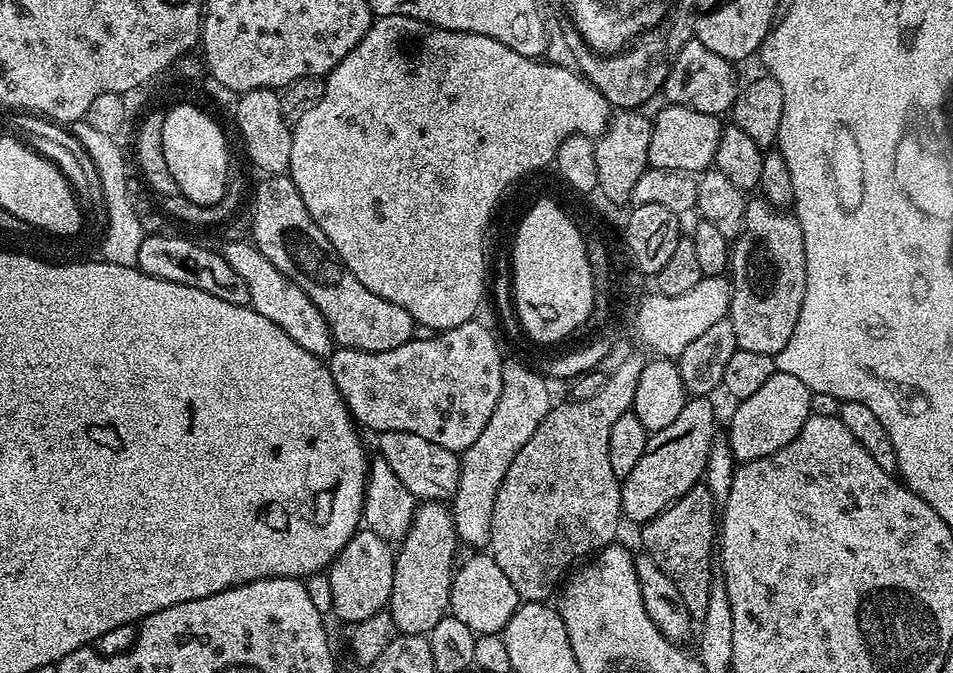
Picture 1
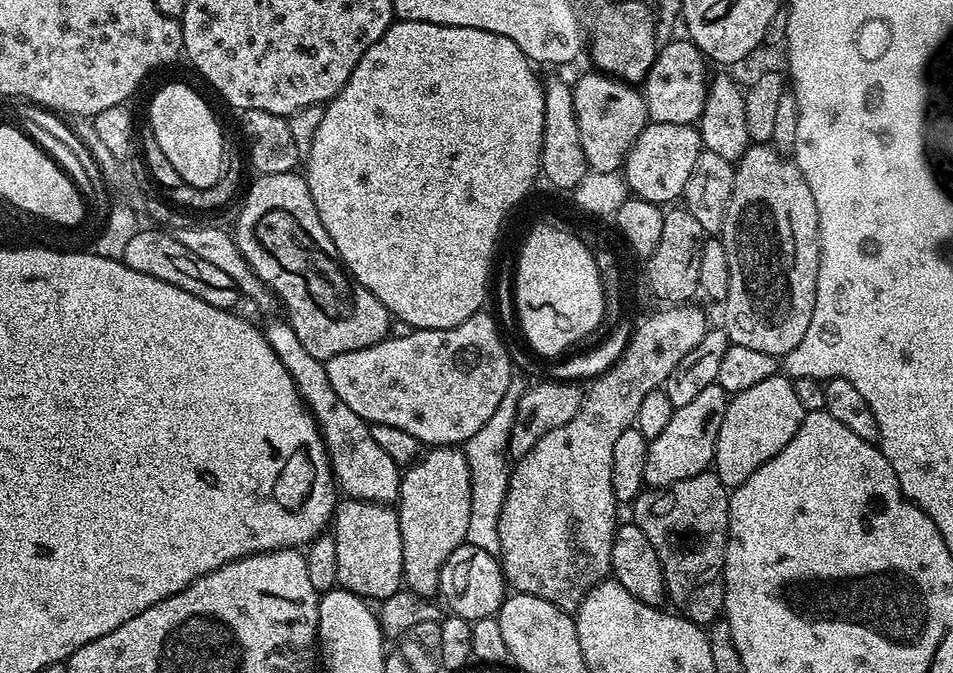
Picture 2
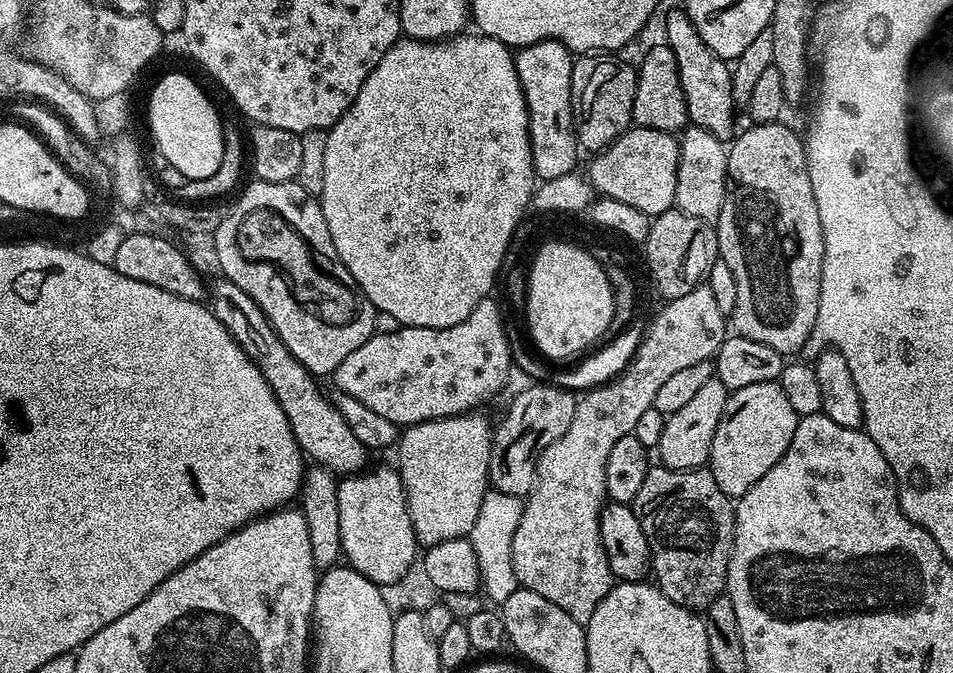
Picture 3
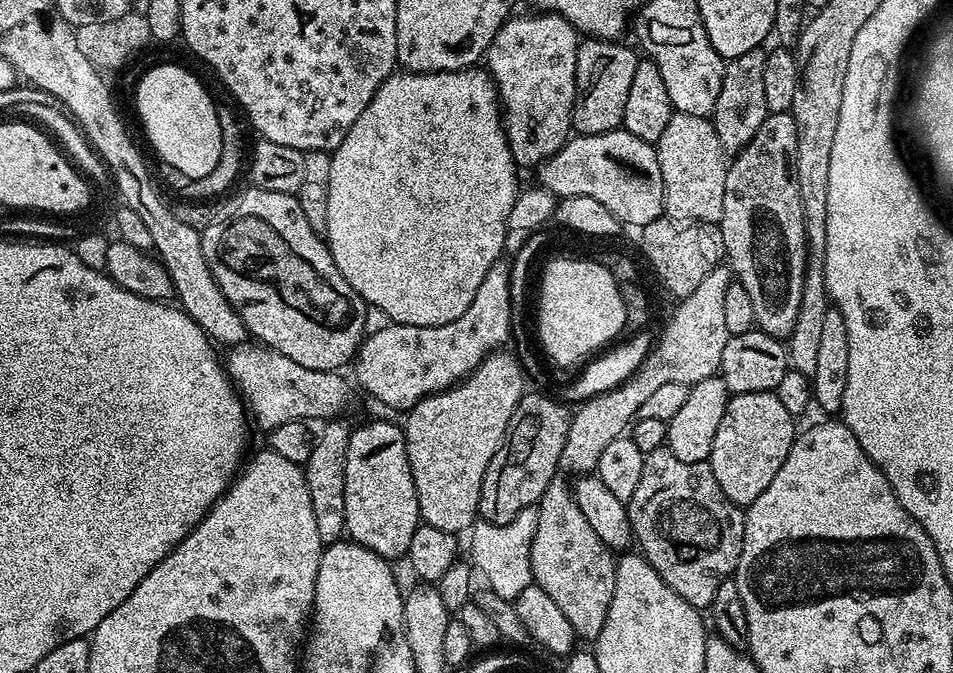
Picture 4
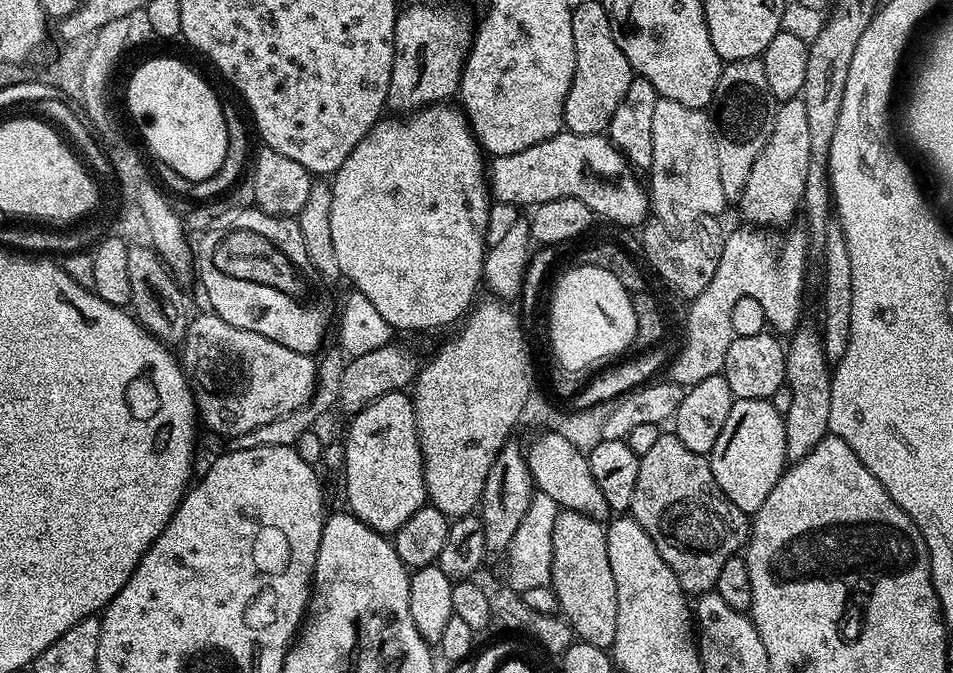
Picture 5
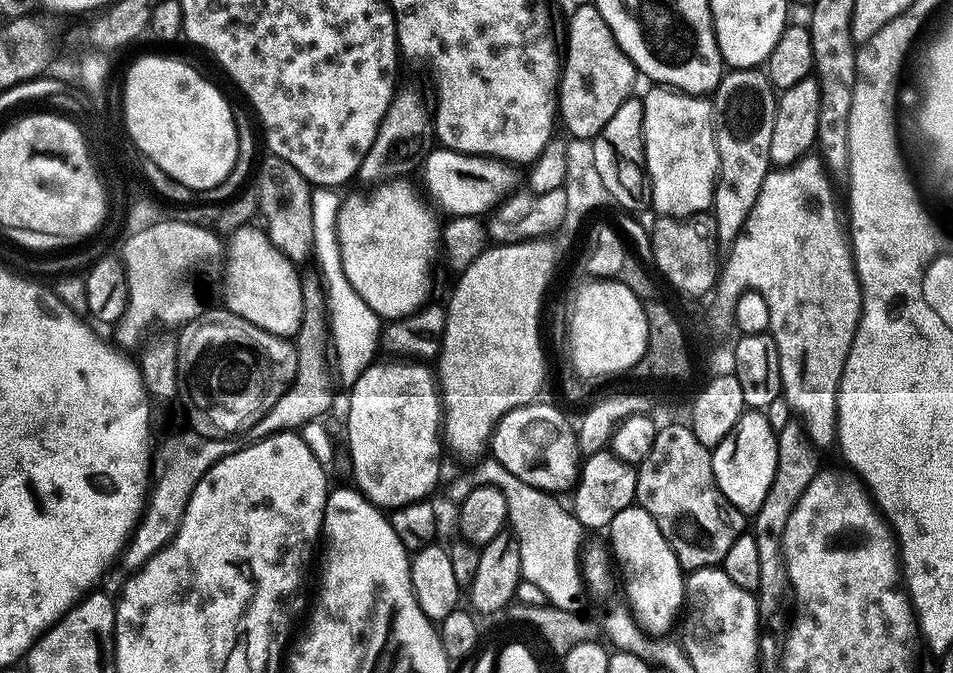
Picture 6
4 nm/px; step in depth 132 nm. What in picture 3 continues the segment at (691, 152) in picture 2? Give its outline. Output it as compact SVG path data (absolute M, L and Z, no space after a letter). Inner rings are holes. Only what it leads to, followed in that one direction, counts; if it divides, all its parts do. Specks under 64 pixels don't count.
M633 126L589 160L586 179L601 197L626 202L626 206L634 206L650 218L675 205L680 142L673 133Z

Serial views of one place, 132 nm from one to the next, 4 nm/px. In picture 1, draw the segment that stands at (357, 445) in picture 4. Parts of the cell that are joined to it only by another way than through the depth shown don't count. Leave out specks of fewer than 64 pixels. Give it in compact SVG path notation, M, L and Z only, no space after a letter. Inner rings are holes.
M357 530L326 572L334 597L331 615L345 620L345 625L351 626L362 622L362 618L370 618L371 615L385 611L390 590L394 586L395 561L394 548L389 541L373 532Z

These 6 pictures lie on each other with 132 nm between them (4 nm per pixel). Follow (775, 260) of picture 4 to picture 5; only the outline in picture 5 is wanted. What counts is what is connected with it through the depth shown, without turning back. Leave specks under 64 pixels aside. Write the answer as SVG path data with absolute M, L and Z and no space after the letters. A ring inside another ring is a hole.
M803 99L785 100L775 105L772 113L772 132L766 146L758 154L750 176L746 178L744 192L738 201L740 212L747 223L768 230L788 224L802 208L806 174L810 166L810 126L806 122Z

